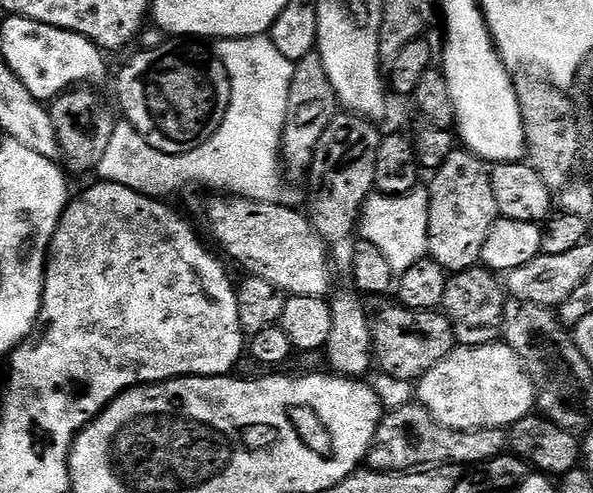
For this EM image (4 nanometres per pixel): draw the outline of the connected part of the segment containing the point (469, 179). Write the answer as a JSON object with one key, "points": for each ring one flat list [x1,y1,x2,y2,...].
{"points":[[457,148,436,168,433,183,427,186,428,201,433,202,429,215,433,246,445,246,441,254,445,254,442,268,446,272,468,270,480,259,489,229,499,217,489,171,490,167,476,155,465,148]]}

